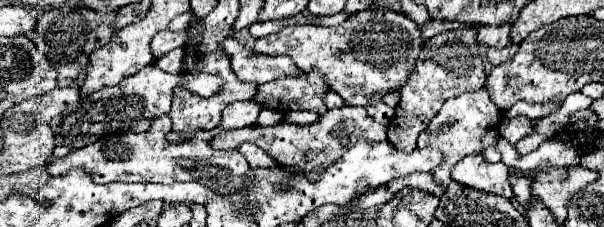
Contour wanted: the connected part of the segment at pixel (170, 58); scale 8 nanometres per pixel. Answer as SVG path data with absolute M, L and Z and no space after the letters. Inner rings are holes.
M180 47L180 49L166 53L162 59L156 61L156 65L166 73L180 73L182 71L182 57L184 57L184 49Z

